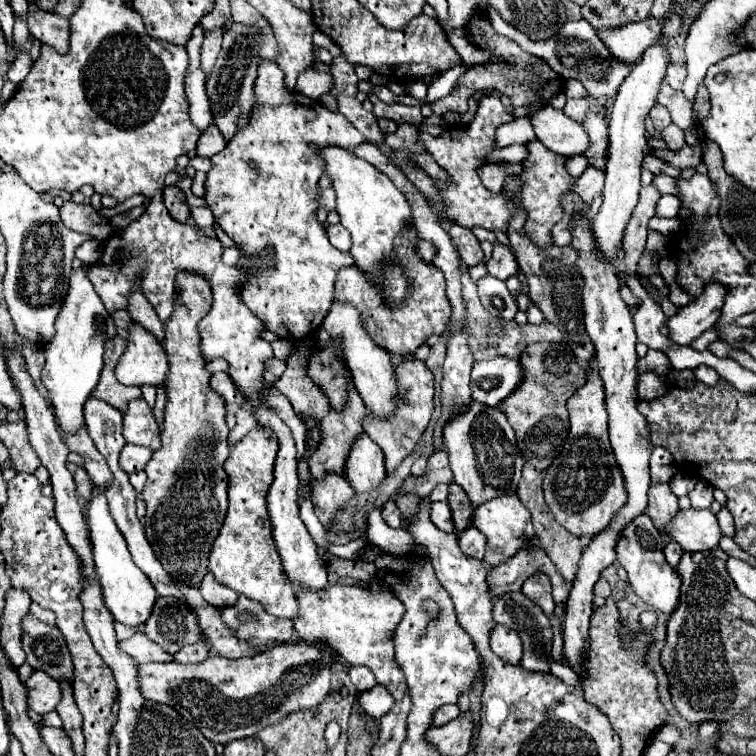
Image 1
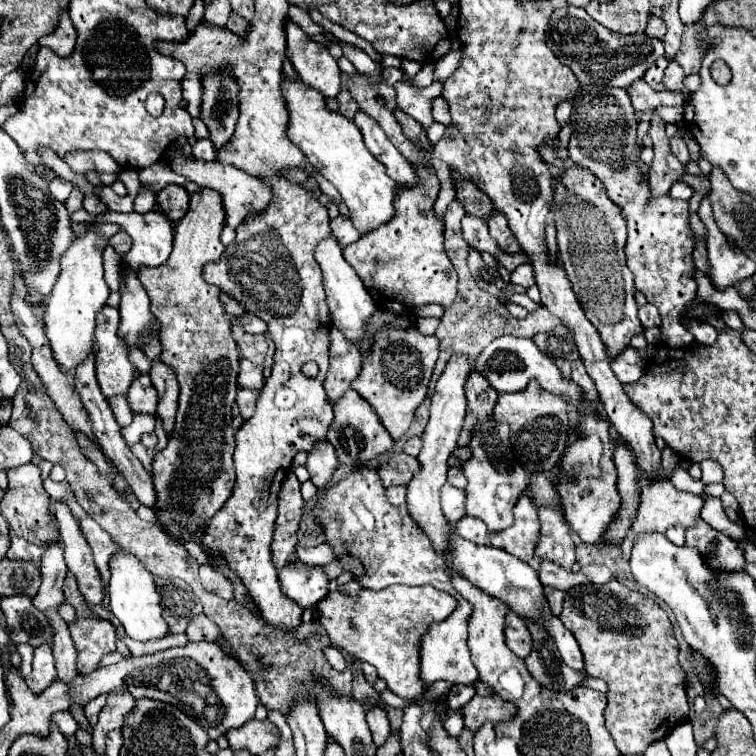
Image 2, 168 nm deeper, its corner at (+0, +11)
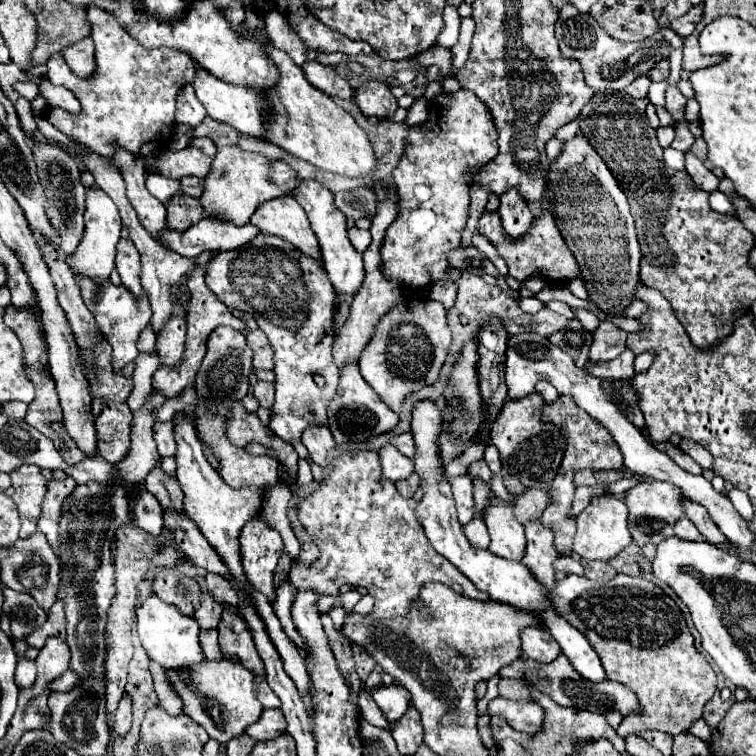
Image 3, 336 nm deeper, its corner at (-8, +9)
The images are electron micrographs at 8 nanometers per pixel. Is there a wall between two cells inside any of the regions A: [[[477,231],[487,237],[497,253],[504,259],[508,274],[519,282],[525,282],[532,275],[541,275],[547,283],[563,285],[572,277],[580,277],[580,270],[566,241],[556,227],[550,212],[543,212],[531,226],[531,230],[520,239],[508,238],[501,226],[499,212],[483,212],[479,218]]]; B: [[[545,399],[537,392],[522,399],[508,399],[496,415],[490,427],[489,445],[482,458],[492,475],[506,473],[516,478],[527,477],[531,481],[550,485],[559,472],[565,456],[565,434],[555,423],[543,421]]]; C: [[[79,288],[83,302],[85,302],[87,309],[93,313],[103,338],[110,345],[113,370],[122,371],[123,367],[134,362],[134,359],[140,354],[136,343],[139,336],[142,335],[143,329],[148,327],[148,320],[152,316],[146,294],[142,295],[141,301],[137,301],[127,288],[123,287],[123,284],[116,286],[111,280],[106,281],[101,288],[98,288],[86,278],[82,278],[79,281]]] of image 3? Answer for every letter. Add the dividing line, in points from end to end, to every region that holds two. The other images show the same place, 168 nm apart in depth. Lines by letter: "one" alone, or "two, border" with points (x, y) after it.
A: one
B: two, border (489, 443), (498, 450), (503, 472)
C: one

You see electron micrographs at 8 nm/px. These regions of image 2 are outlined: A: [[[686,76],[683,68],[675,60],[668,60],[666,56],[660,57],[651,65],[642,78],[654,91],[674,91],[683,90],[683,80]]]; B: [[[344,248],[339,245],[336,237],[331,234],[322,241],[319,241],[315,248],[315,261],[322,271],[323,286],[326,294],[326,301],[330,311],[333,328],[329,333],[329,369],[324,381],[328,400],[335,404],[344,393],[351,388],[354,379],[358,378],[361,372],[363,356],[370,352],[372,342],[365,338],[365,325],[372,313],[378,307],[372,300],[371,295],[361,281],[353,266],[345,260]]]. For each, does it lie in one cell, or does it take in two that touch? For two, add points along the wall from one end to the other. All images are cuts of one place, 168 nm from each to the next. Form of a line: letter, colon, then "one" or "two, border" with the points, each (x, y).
A: two, border (670, 60), (664, 69), (661, 80), (665, 89)
B: two, border (334, 327), (337, 327), (364, 354)

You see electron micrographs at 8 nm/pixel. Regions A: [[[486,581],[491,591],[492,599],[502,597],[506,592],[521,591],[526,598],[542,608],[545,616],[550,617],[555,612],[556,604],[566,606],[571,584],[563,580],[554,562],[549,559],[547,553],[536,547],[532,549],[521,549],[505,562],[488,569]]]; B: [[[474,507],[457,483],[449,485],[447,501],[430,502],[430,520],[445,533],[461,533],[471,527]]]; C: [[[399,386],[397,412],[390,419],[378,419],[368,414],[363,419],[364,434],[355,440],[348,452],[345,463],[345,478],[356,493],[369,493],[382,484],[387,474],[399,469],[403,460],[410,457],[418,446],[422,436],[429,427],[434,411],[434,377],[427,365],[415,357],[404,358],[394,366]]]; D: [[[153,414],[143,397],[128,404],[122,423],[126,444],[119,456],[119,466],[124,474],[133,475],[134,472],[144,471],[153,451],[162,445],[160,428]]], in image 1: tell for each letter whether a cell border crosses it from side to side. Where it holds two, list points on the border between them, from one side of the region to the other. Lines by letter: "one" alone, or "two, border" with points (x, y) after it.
A: two, border (520, 590), (532, 574), (536, 571), (543, 572), (551, 583), (551, 594), (555, 604)
B: two, border (447, 501), (446, 504), (450, 510), (455, 531)
C: two, border (364, 433), (378, 445), (383, 455), (384, 468), (388, 473)
D: two, border (126, 443), (143, 445), (154, 450)

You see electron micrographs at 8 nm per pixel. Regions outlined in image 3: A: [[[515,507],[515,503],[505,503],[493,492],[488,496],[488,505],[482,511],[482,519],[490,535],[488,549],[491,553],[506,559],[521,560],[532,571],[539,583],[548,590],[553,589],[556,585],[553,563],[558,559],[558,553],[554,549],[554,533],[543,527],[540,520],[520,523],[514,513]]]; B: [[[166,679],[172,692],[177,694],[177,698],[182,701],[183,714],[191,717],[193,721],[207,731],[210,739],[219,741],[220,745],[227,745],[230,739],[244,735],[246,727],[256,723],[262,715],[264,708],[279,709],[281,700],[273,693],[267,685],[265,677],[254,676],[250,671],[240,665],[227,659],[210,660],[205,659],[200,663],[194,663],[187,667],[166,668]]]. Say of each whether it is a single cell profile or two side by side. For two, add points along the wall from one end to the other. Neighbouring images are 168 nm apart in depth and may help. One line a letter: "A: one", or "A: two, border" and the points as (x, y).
A: two, border (524, 524), (525, 546), (522, 557), (519, 559)
B: two, border (254, 676), (253, 689), (259, 702), (264, 707)

